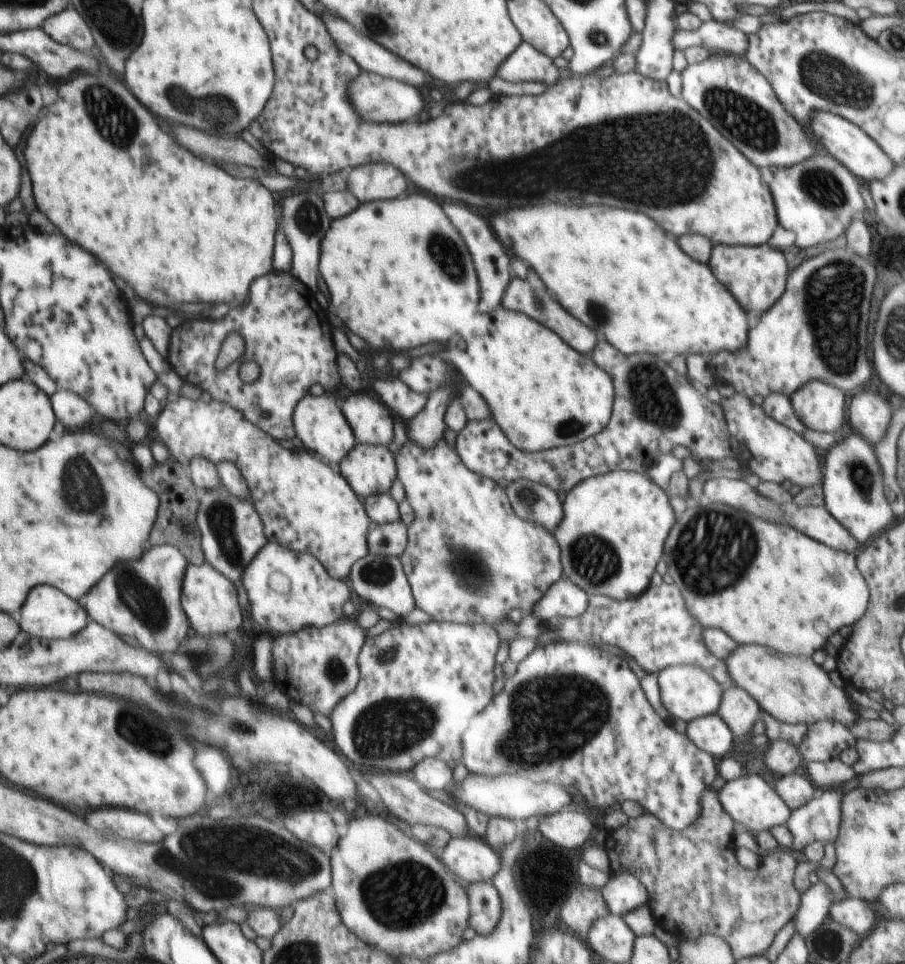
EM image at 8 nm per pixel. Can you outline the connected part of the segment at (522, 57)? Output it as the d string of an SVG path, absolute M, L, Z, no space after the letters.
M522 41L506 58L496 75L513 83L541 82L547 87L560 78L560 72L553 59L526 41Z

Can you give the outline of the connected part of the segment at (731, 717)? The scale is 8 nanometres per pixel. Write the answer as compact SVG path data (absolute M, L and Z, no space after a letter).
M732 686L723 691L717 713L734 736L746 736L761 716L759 704L743 688Z

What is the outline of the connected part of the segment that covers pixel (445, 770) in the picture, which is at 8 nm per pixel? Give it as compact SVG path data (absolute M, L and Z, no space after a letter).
M428 757L413 768L411 775L425 790L442 790L453 781L452 772L452 766L441 758Z

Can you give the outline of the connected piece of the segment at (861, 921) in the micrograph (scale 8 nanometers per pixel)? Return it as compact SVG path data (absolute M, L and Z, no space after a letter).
M860 899L833 901L828 909L830 920L849 928L859 938L867 935L877 924L872 905Z

